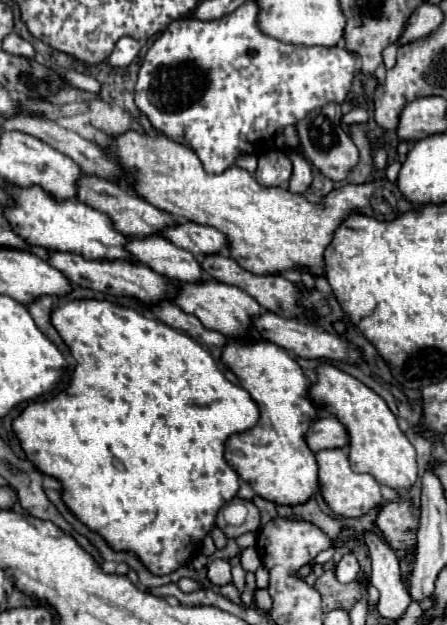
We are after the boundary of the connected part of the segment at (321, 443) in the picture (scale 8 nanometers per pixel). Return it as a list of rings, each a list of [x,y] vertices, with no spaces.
[[[323,416],[309,428],[307,444],[313,452],[327,448],[345,448],[349,444],[349,434],[335,416]]]

